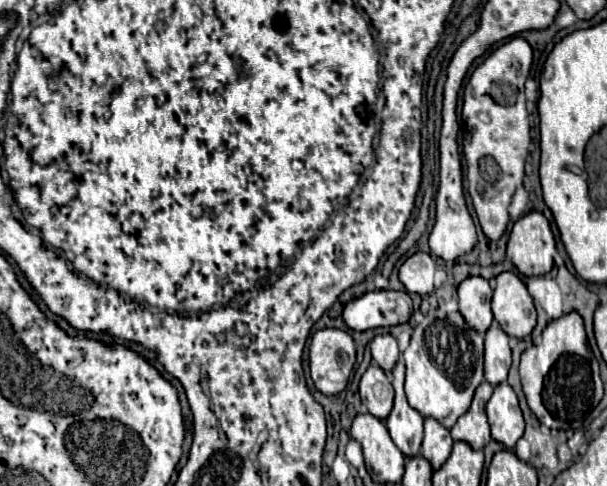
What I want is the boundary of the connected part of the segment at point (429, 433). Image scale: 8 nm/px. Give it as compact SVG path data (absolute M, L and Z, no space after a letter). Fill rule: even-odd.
M426 418L424 422L424 442L420 448L420 454L430 460L432 468L440 468L452 450L452 436L446 426L442 426L436 418Z

